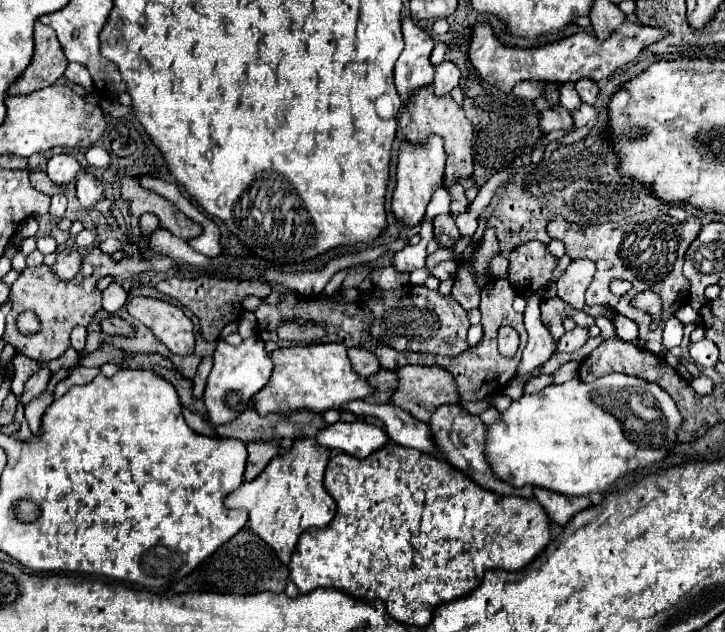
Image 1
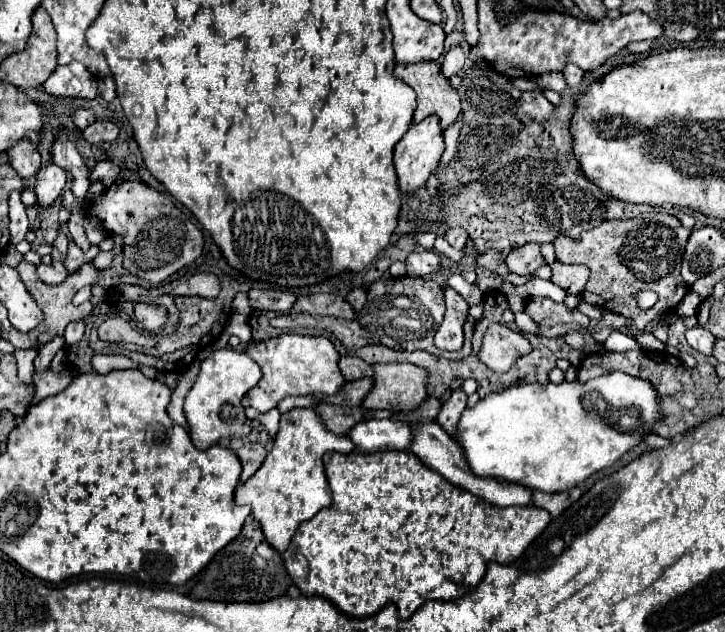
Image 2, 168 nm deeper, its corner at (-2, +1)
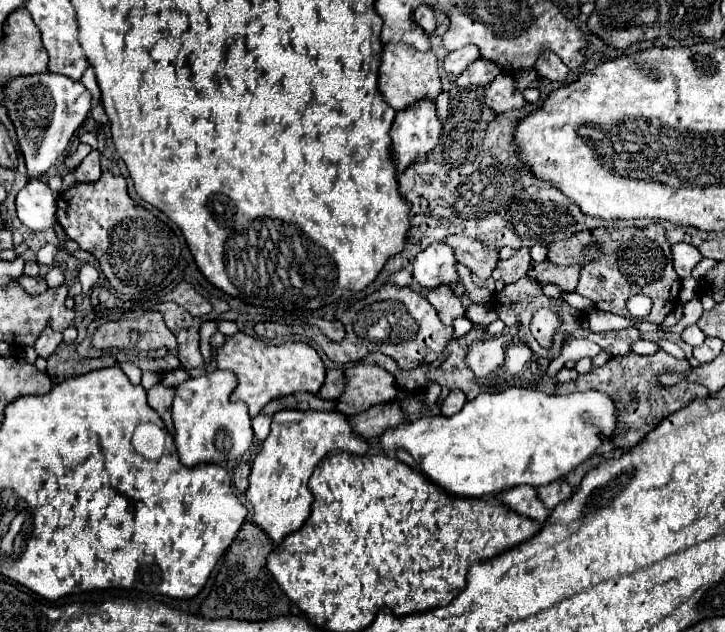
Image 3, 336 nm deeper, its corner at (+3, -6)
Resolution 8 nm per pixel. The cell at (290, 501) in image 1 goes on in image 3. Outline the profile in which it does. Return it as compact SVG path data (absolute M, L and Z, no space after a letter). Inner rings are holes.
M275 412L271 432L265 438L261 452L253 460L249 488L243 494L253 508L253 522L265 530L275 546L279 546L285 536L297 532L309 518L311 504L315 500L313 492L309 490L309 478L325 454L331 450L365 454L367 448L369 444L353 434L347 418L339 412Z

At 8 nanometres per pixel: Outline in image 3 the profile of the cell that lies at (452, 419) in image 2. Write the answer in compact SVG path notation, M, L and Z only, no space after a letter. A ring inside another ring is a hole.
M451 390L449 392L449 396L445 398L445 402L441 404L441 414L443 416L453 416L453 414L457 414L461 408L463 408L463 404L465 404L465 394L461 392L461 390Z

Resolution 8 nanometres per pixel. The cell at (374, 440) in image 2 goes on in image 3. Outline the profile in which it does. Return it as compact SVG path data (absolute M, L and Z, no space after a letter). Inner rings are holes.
M511 386L511 388L505 388L503 392L483 392L479 394L475 400L469 400L465 402L463 410L453 414L451 418L447 416L423 416L423 418L417 418L413 422L401 422L399 426L395 428L389 428L385 430L381 436L379 436L379 446L385 454L393 454L397 450L407 450L417 462L419 462L419 468L421 472L427 474L427 478L431 478L437 486L441 486L447 494L453 494L453 496L461 496L461 498L481 498L481 496L491 496L491 494L497 494L505 488L511 488L511 486L519 486L519 484L529 484L533 488L539 488L539 486L547 486L555 480L561 480L565 478L571 470L575 470L579 464L587 462L595 452L597 448L607 440L613 438L613 432L615 432L615 426L617 426L617 406L615 406L615 400L605 394L605 392L599 392L599 390L587 390L587 392L573 392L573 394L567 394L567 396L549 396L545 392L537 392L537 390L529 390L529 388L517 388L517 386Z

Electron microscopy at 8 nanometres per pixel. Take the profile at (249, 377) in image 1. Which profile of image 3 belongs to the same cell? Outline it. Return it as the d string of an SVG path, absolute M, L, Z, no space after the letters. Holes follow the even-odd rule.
M213 370L203 376L191 378L175 388L173 422L175 422L175 446L185 466L197 466L205 462L221 464L225 460L239 458L253 440L253 428L248 408L243 401L231 401L231 394L239 384L235 372Z

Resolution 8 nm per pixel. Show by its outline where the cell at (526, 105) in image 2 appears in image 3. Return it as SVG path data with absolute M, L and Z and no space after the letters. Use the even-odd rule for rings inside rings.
M499 74L491 84L487 84L485 102L497 114L509 110L523 110L527 106L525 96L513 88L513 82L507 74Z

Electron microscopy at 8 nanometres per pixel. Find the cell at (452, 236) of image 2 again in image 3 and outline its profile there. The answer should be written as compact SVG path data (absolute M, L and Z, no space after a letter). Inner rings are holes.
M447 236L445 244L453 248L457 262L465 264L473 274L477 274L483 280L491 276L497 264L495 250L487 250L479 240L473 240L467 236Z

